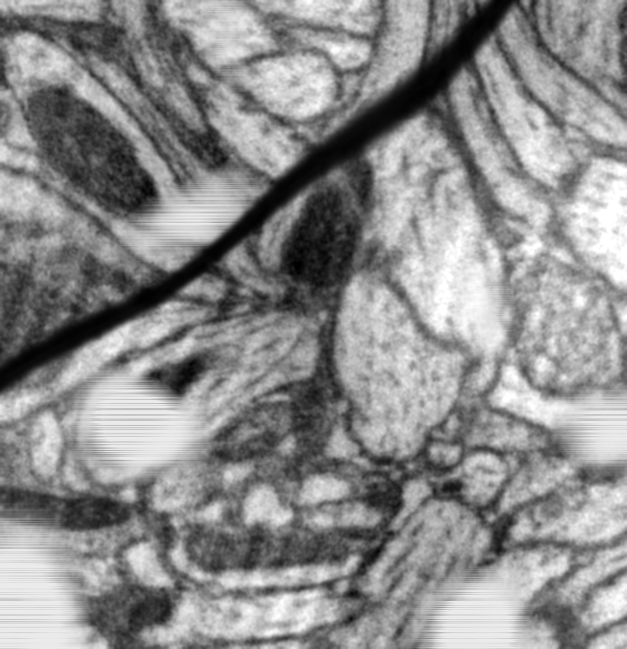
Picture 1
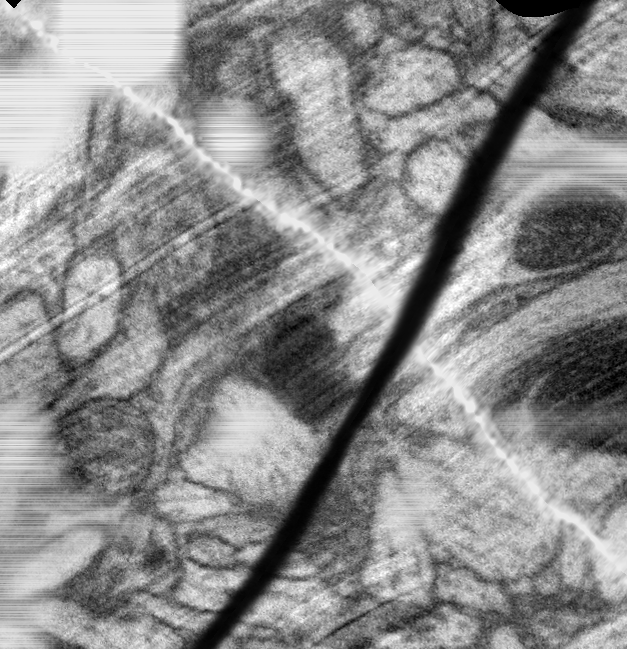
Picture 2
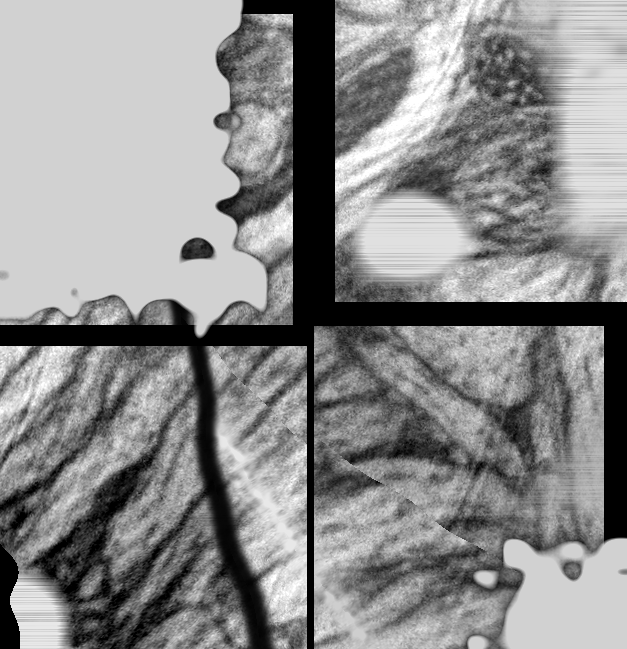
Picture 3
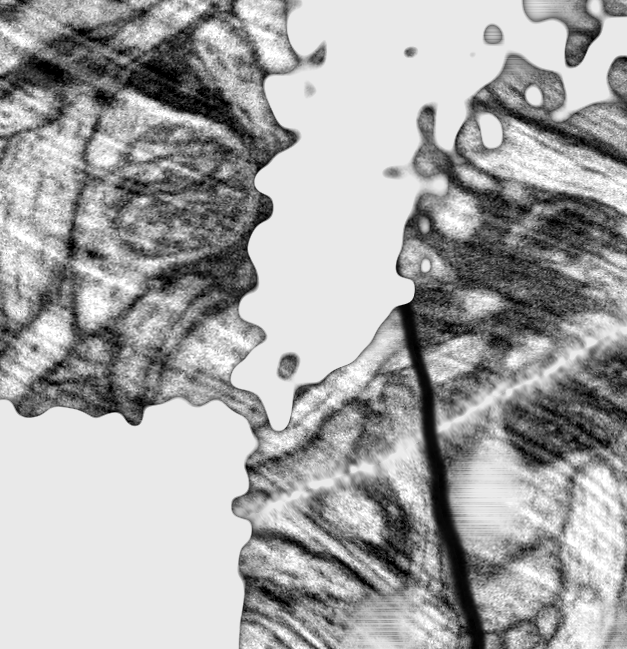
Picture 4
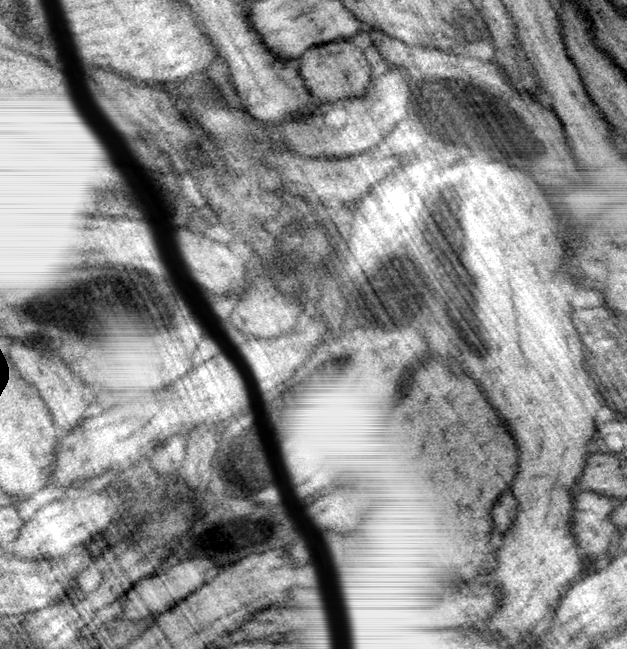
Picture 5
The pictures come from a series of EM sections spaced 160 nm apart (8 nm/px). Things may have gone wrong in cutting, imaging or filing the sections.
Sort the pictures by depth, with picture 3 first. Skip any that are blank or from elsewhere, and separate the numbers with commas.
3, 4, 2, 1, 5

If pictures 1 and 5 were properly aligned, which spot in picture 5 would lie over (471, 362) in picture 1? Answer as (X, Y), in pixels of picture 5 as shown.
(545, 411)

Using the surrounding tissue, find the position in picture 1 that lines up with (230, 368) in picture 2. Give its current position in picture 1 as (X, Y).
(400, 216)

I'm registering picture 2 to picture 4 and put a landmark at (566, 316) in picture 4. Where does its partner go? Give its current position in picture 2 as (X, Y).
(578, 325)

